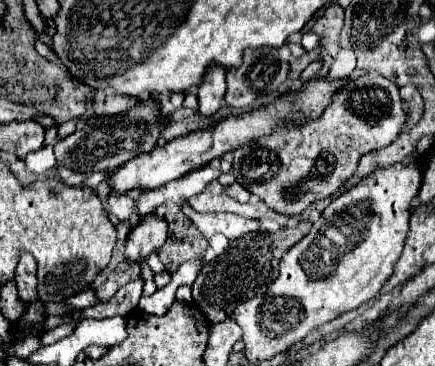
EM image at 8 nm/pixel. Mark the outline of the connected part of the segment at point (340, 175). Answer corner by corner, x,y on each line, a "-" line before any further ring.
363,74
353,78
347,88
333,96
331,106
319,120
311,120
303,128
281,128
275,132
275,136
261,138
255,144
247,144
235,150
233,174
243,188
259,196
269,208
275,208
281,214
301,214
315,200
337,194
339,188
353,176
359,158
371,150
389,146
401,134
405,120
407,112
403,110
403,102
399,98
399,86
381,74

